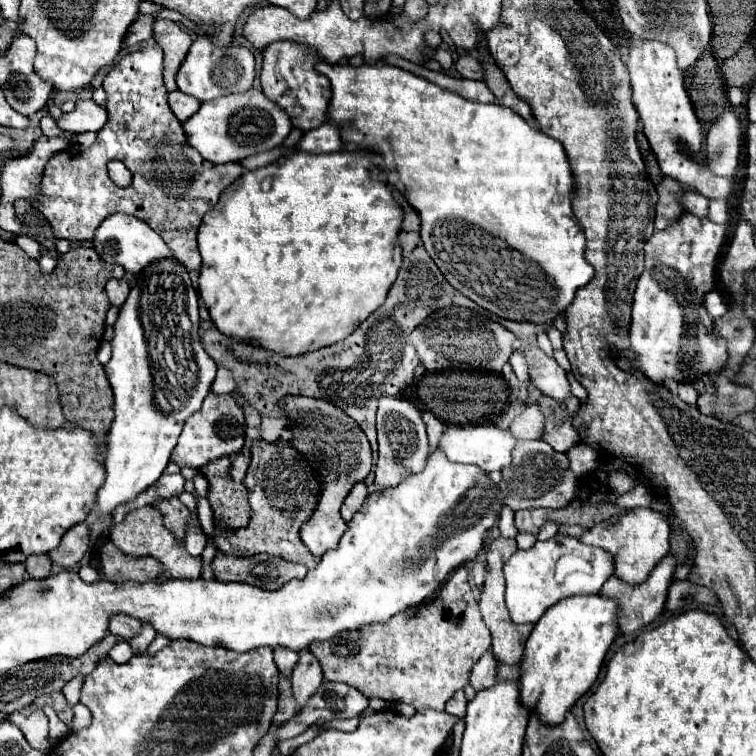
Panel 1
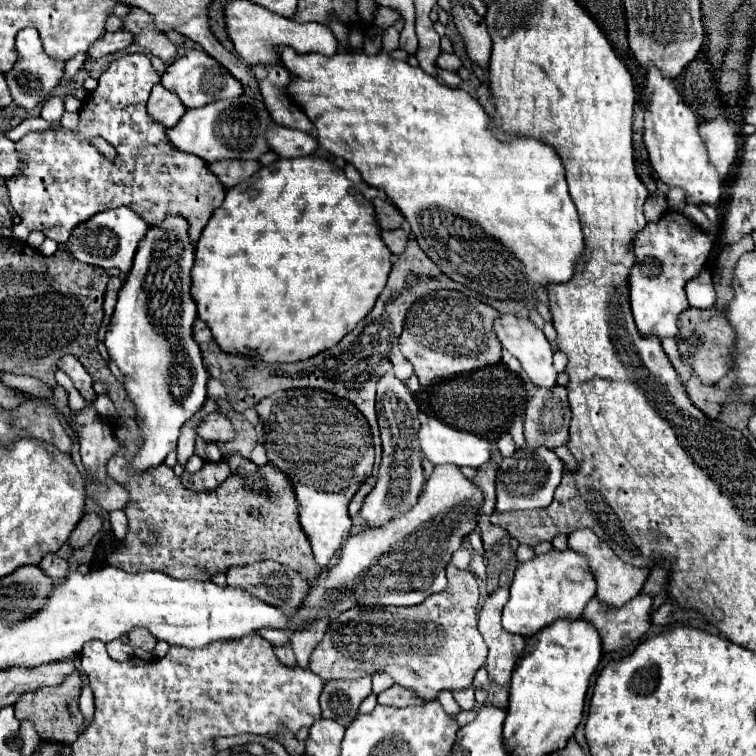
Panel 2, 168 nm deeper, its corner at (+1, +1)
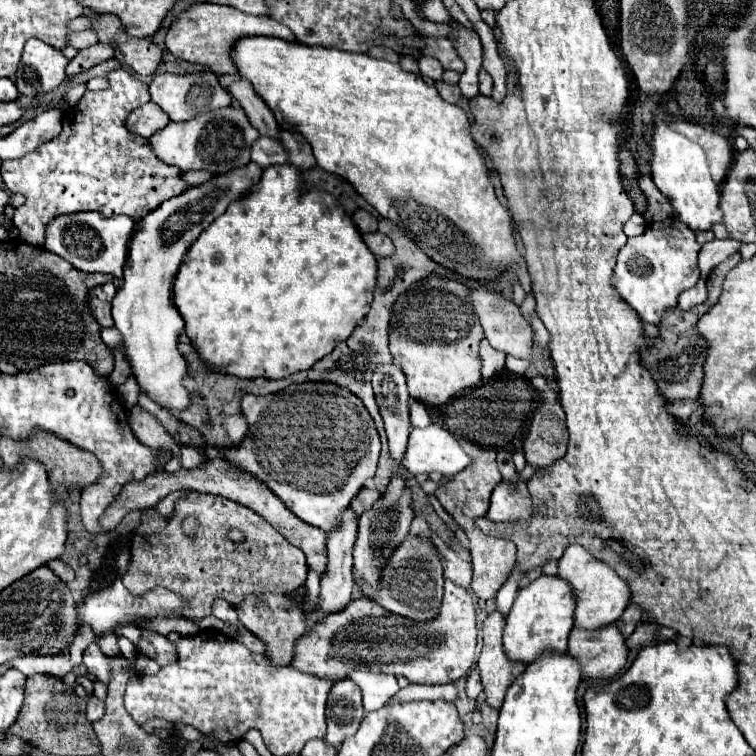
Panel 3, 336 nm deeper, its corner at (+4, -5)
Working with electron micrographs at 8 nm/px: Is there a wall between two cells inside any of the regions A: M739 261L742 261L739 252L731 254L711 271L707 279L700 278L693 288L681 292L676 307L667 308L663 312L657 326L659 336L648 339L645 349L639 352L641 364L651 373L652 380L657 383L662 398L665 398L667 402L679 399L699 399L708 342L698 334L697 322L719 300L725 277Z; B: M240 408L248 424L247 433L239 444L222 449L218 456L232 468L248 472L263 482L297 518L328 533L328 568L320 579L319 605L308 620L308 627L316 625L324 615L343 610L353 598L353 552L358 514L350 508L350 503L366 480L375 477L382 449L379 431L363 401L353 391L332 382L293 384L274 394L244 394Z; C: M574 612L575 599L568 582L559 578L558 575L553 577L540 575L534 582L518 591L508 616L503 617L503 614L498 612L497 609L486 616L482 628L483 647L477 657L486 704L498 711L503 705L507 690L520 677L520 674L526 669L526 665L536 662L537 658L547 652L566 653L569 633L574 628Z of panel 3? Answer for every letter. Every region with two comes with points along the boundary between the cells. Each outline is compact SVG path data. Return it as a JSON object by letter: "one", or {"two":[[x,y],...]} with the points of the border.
{"A":{"two":[[706,279],[705,287],[707,294],[702,302],[690,309],[676,307]]},"B":{"two":[[349,507],[338,516],[338,523],[329,533]]},"C":{"two":[[506,617],[501,636],[502,650],[512,661],[521,661],[525,665]]}}

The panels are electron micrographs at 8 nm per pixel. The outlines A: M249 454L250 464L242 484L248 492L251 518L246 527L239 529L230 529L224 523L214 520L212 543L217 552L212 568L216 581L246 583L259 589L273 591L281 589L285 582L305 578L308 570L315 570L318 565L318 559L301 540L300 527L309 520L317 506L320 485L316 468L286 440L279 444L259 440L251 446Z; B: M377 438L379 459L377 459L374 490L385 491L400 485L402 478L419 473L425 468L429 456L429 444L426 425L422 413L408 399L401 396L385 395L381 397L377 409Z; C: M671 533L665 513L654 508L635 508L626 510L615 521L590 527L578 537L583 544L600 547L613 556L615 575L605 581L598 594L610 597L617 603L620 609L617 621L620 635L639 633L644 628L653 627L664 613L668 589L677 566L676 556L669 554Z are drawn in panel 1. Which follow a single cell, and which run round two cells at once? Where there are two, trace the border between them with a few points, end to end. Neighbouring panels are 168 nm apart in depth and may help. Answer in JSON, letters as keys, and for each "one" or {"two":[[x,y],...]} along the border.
{"A":{"two":[[217,550],[225,554],[245,556],[267,552],[285,560],[299,562],[307,570]]},"B":"one","C":{"two":[[668,554],[653,567],[648,576],[639,584],[628,584],[614,575]]}}

